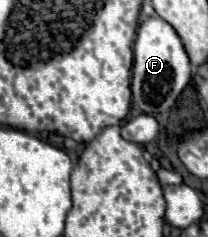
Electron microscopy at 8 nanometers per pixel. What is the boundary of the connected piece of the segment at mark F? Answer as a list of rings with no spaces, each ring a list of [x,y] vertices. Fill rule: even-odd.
[[[160,16],[146,18],[136,36],[134,44],[134,68],[132,68],[132,100],[146,114],[168,112],[184,86],[190,82],[192,64],[184,50],[184,44],[176,30]]]

